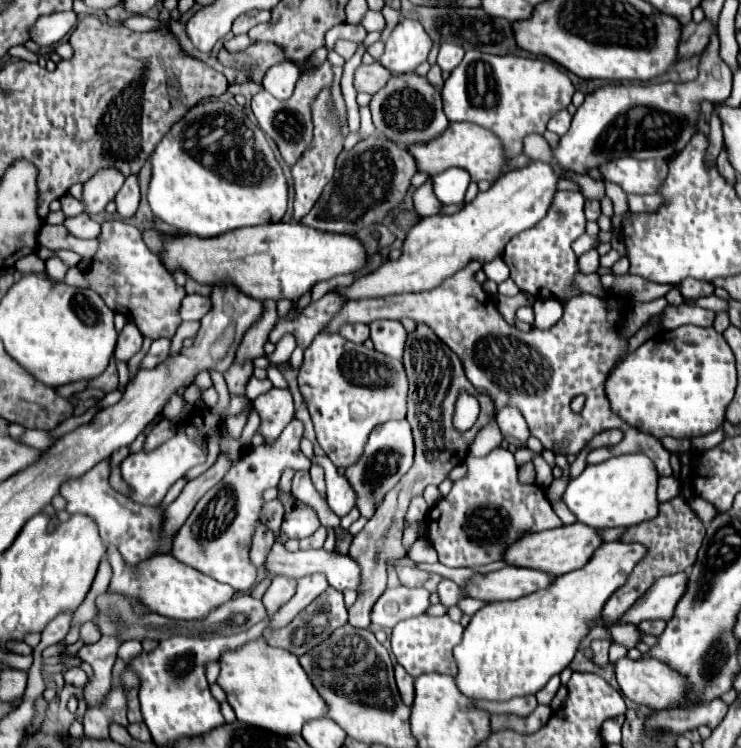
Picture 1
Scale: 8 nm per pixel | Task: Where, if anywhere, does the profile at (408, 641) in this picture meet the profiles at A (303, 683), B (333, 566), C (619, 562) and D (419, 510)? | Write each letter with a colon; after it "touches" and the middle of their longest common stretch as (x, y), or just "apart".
A: apart
B: apart
C: touches (452, 653)
D: apart

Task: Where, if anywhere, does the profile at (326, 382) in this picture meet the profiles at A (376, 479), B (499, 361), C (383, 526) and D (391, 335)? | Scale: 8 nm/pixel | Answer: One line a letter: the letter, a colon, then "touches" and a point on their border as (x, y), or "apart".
A: touches (368, 437)
B: touches (330, 332)
C: touches (408, 388)
D: touches (387, 355)

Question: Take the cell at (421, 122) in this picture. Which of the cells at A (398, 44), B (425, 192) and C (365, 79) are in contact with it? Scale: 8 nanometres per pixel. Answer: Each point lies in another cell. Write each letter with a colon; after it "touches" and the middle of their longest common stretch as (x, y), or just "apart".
A: touches (404, 72)
B: apart
C: touches (383, 86)

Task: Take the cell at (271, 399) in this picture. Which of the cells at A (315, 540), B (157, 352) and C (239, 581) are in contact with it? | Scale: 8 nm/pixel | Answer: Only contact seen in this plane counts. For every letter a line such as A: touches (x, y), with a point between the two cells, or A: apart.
A: apart
B: apart
C: touches (281, 432)

